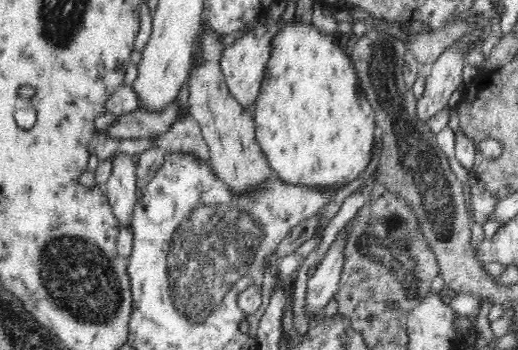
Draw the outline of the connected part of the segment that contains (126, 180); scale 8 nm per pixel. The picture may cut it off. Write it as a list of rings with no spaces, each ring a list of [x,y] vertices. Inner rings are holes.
[[[125,152],[111,155],[112,172],[104,185],[105,197],[120,227],[130,227],[130,217],[137,203],[136,164]]]

